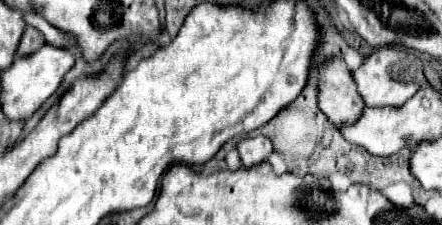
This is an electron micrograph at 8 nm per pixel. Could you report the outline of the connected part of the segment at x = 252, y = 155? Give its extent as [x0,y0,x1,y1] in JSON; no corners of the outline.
[237,135,273,167]

